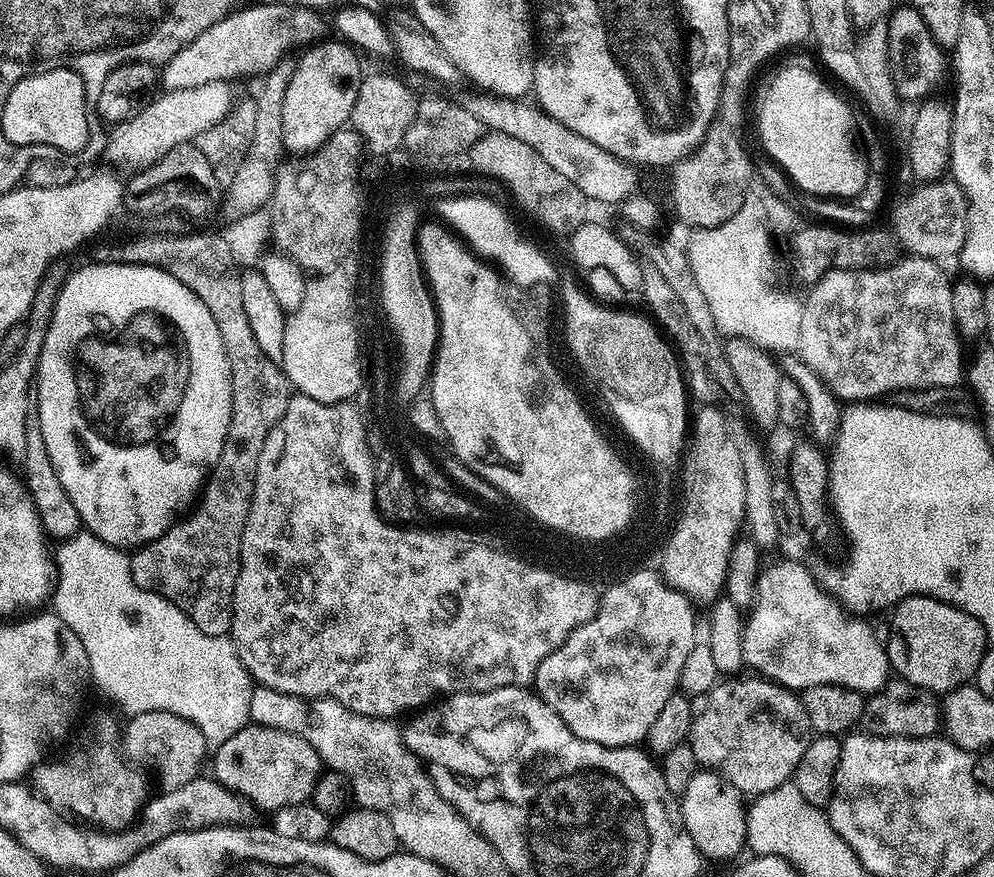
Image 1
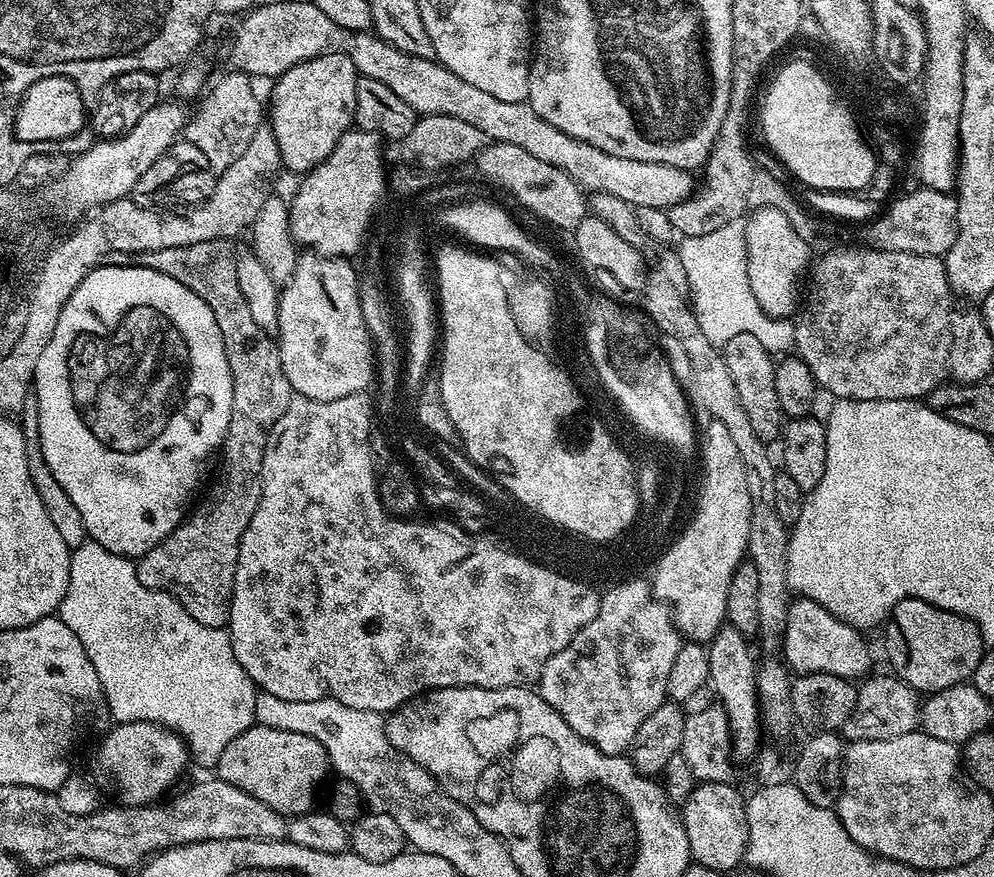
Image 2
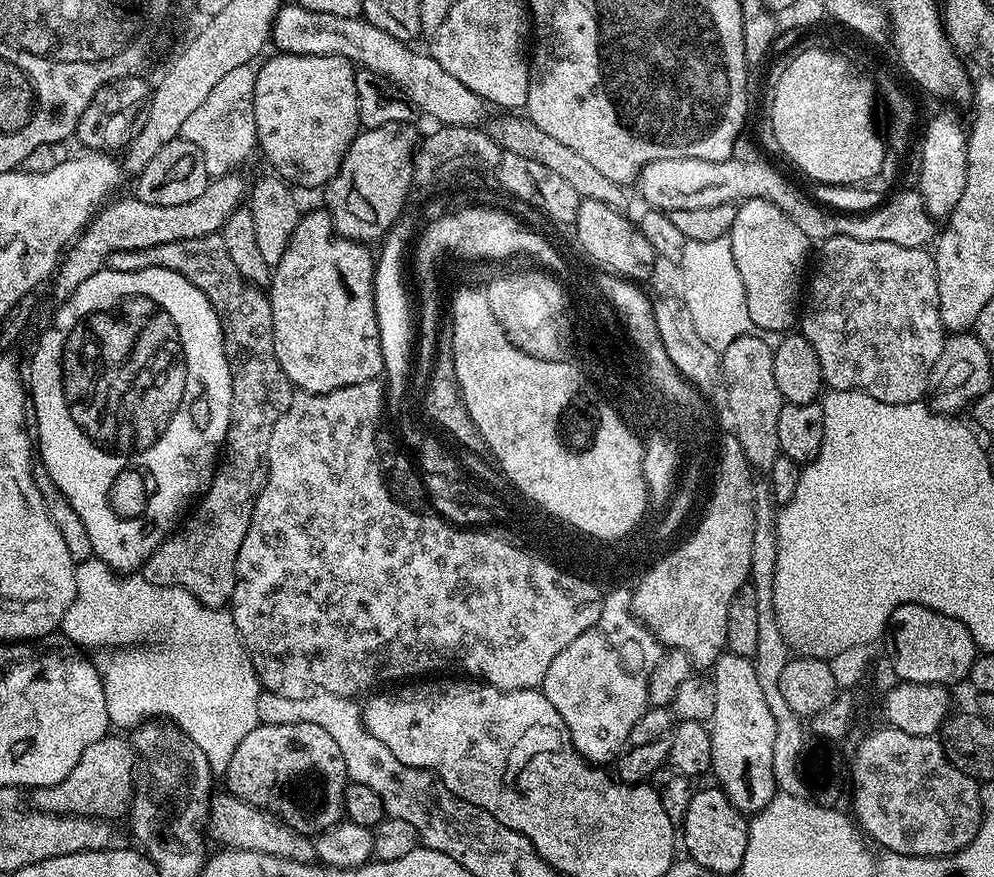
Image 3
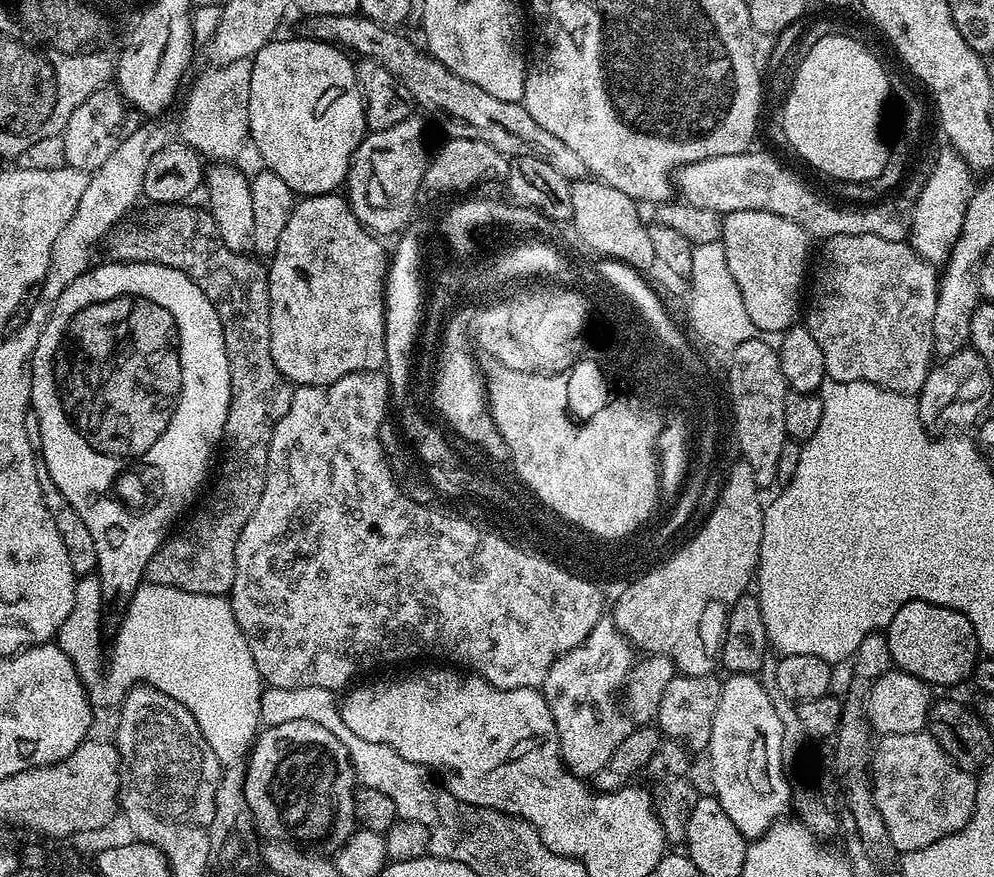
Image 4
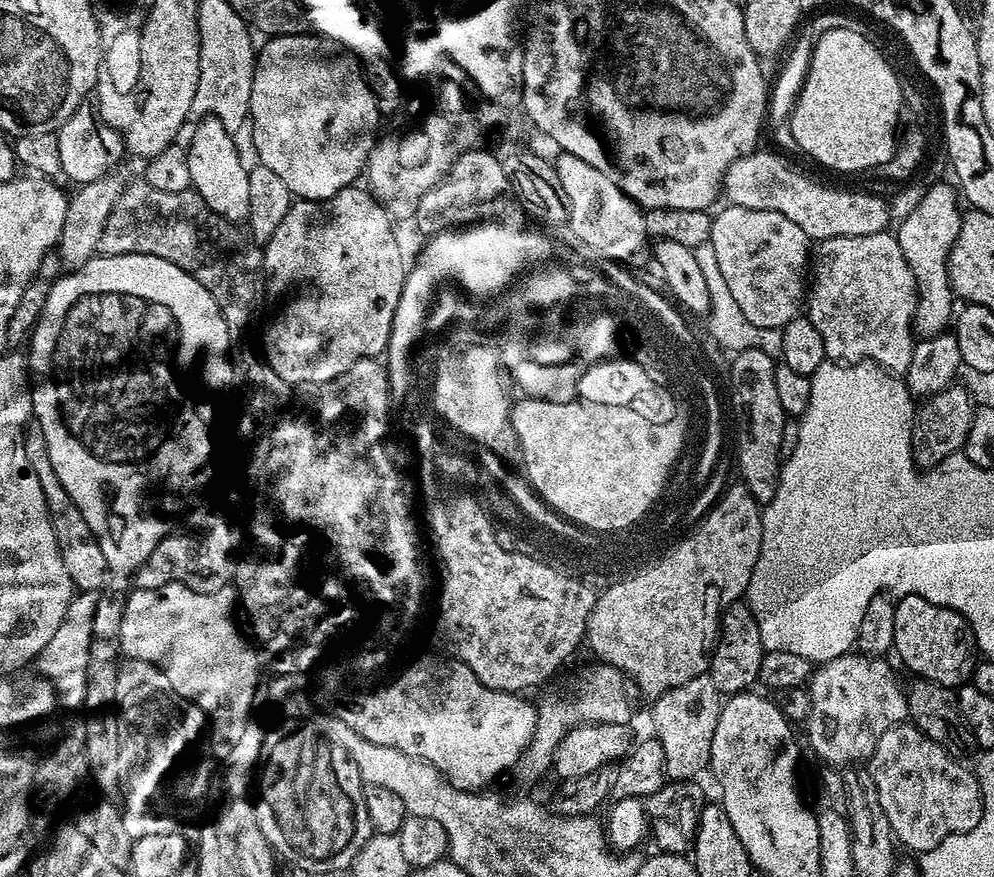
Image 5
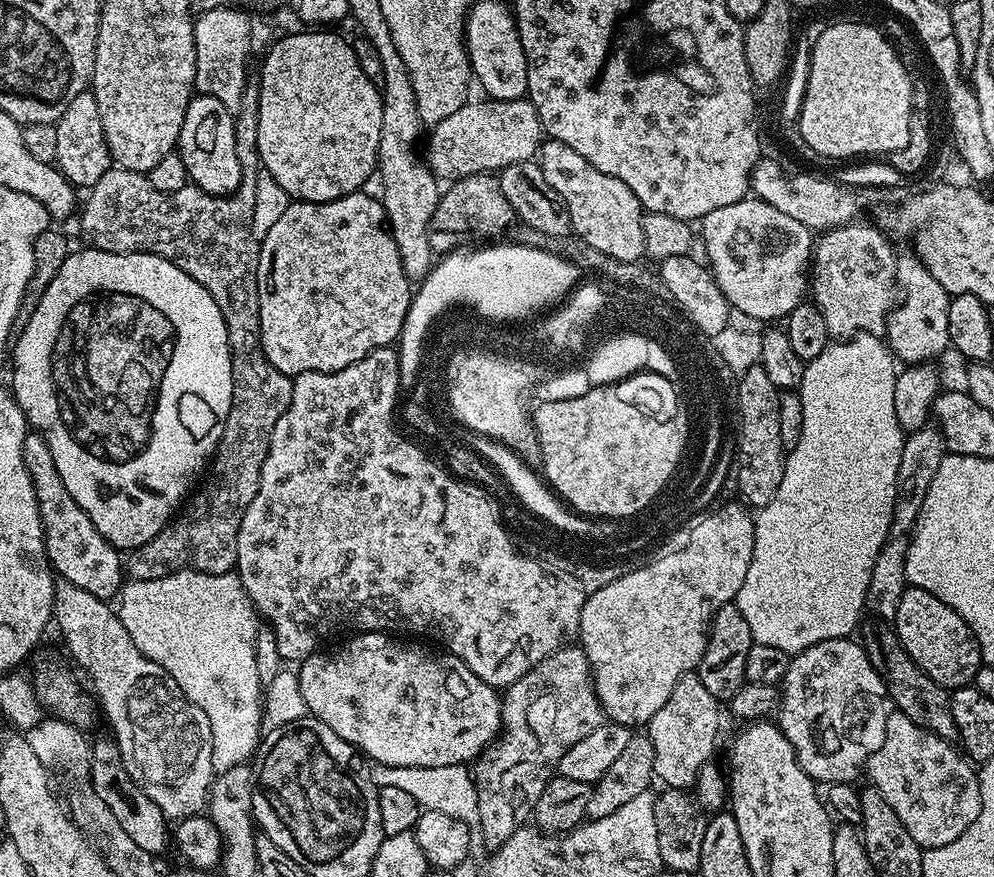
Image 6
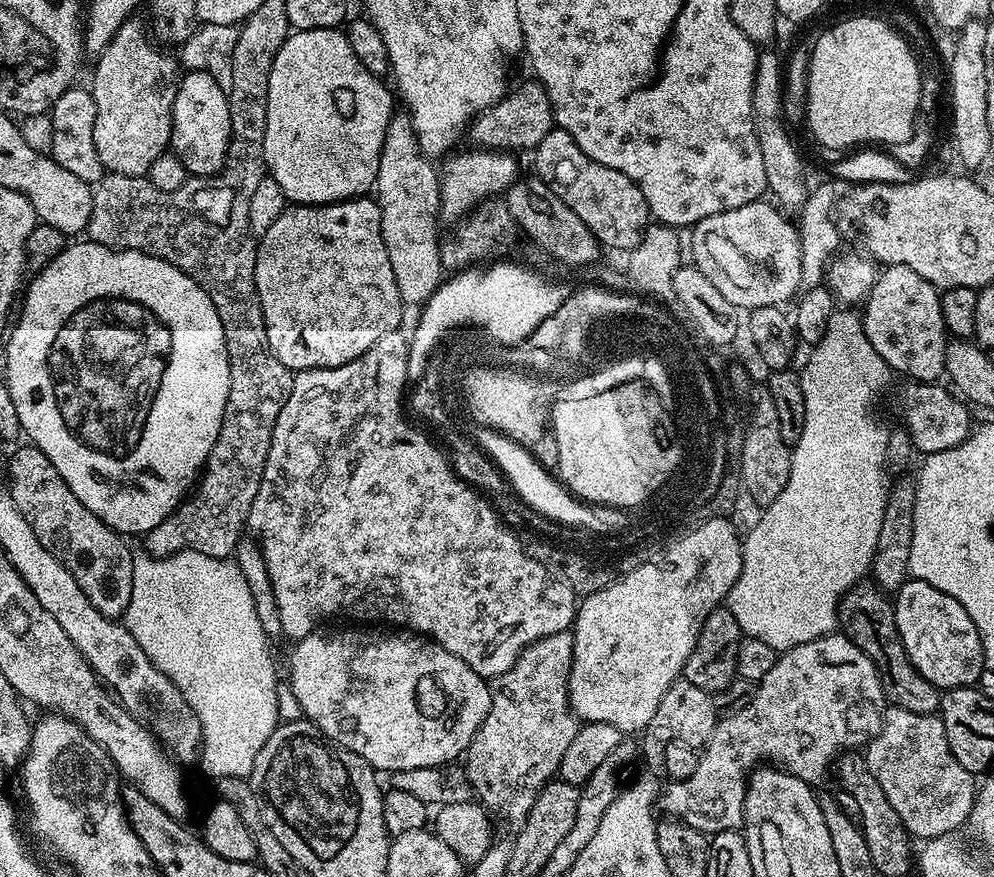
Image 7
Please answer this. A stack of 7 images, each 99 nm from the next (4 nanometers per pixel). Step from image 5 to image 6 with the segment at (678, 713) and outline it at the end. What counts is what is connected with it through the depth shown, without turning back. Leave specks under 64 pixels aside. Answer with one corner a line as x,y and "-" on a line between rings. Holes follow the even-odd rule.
685,674
678,686
670,690
670,698
666,698
658,714
648,720
646,734
654,746
654,777
659,783
661,780
664,788
688,790
695,785
701,768
713,759
712,755
716,752
716,739
720,736
720,708
722,712
721,701
716,700
706,686
702,686
699,675

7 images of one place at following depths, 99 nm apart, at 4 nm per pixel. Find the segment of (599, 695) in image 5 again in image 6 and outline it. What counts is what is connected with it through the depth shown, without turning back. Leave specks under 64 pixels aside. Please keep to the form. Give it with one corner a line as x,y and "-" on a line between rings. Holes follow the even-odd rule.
563,646
554,654
542,658
542,662
535,664
503,693
500,718
502,731
498,739
480,753
470,768
476,790
475,819
480,820
480,832
492,850
501,848
510,834
525,827
533,819
538,797
559,769
562,754
566,754
574,742
594,734
594,730
606,723
604,707
596,697
596,687
592,685
592,667
588,664
584,649
579,646

